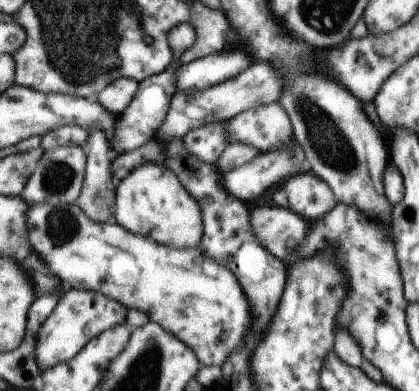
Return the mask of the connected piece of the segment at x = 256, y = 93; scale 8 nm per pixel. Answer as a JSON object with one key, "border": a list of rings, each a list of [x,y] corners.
{"border":[[[253,61],[237,77],[222,81],[221,84],[215,84],[207,89],[191,92],[190,94],[175,92],[166,119],[157,128],[156,139],[182,138],[194,129],[203,128],[216,122],[226,122],[244,111],[254,110],[277,102],[281,90],[286,86],[284,79],[285,77],[274,70],[271,64]]]}

